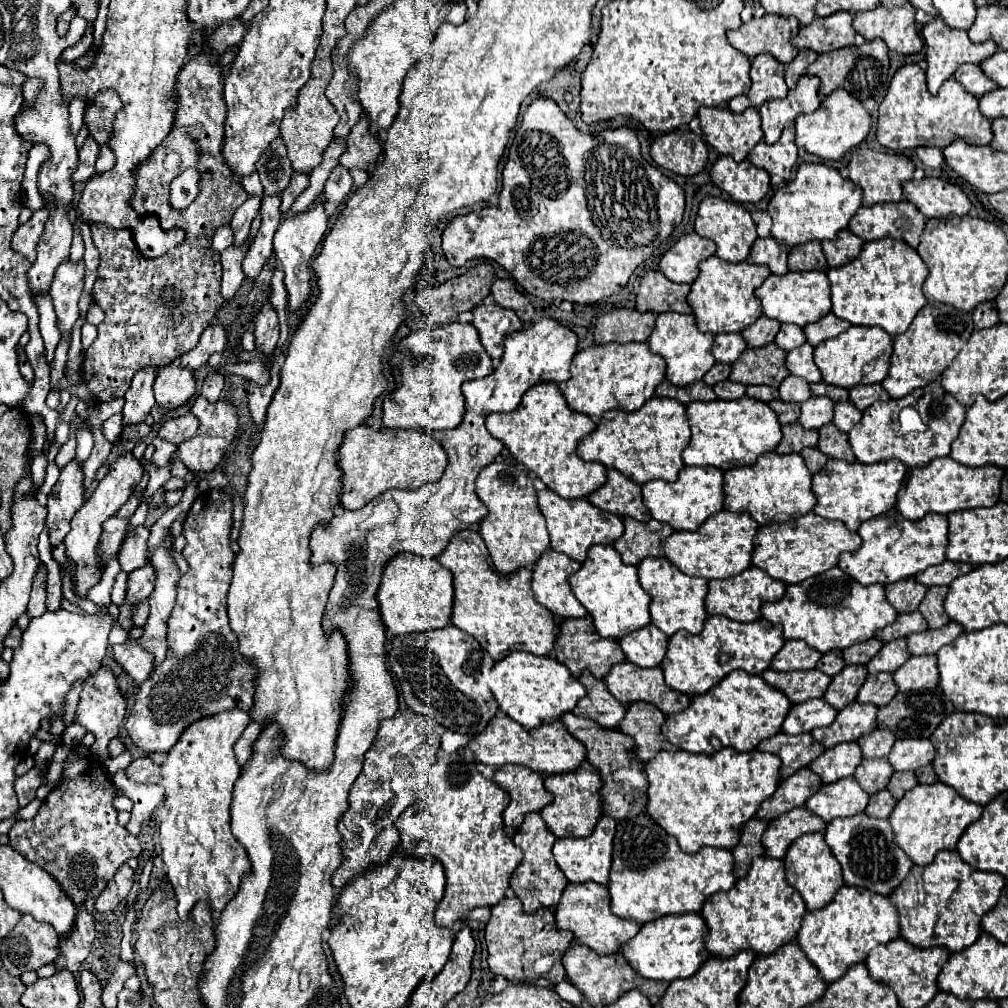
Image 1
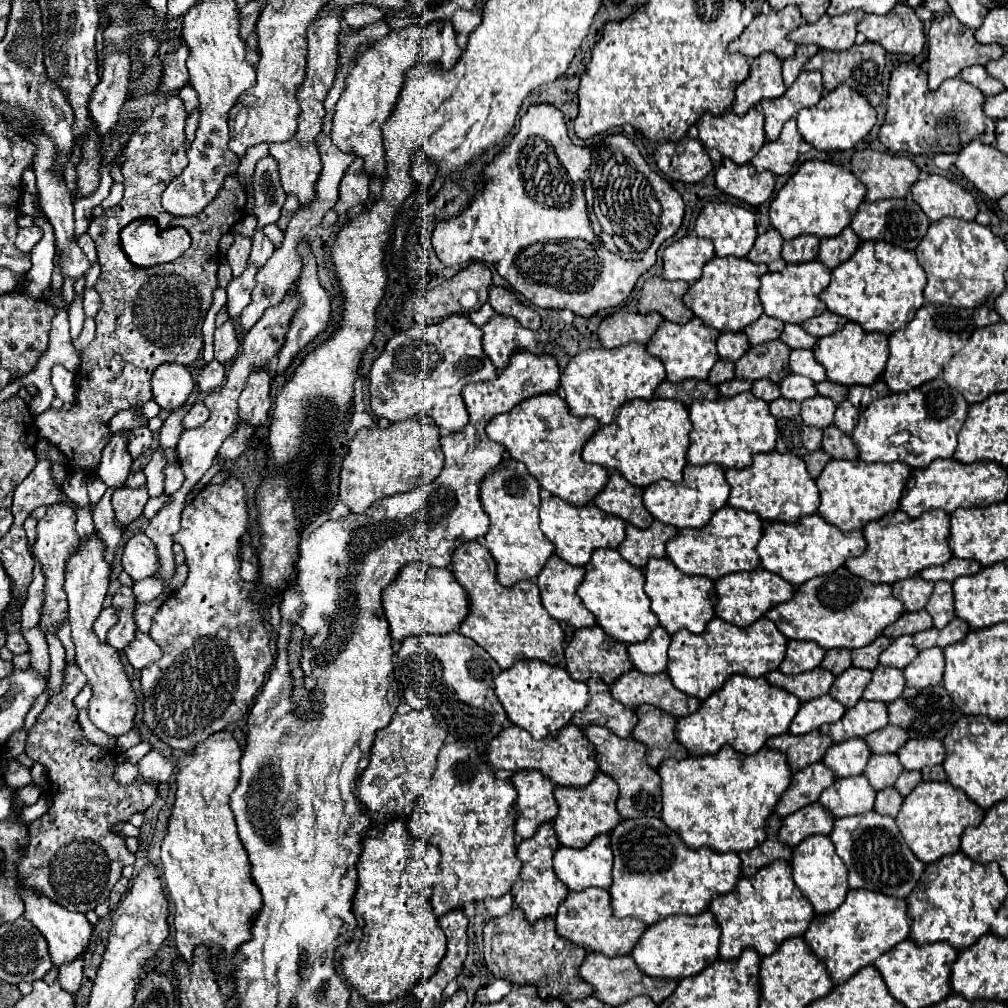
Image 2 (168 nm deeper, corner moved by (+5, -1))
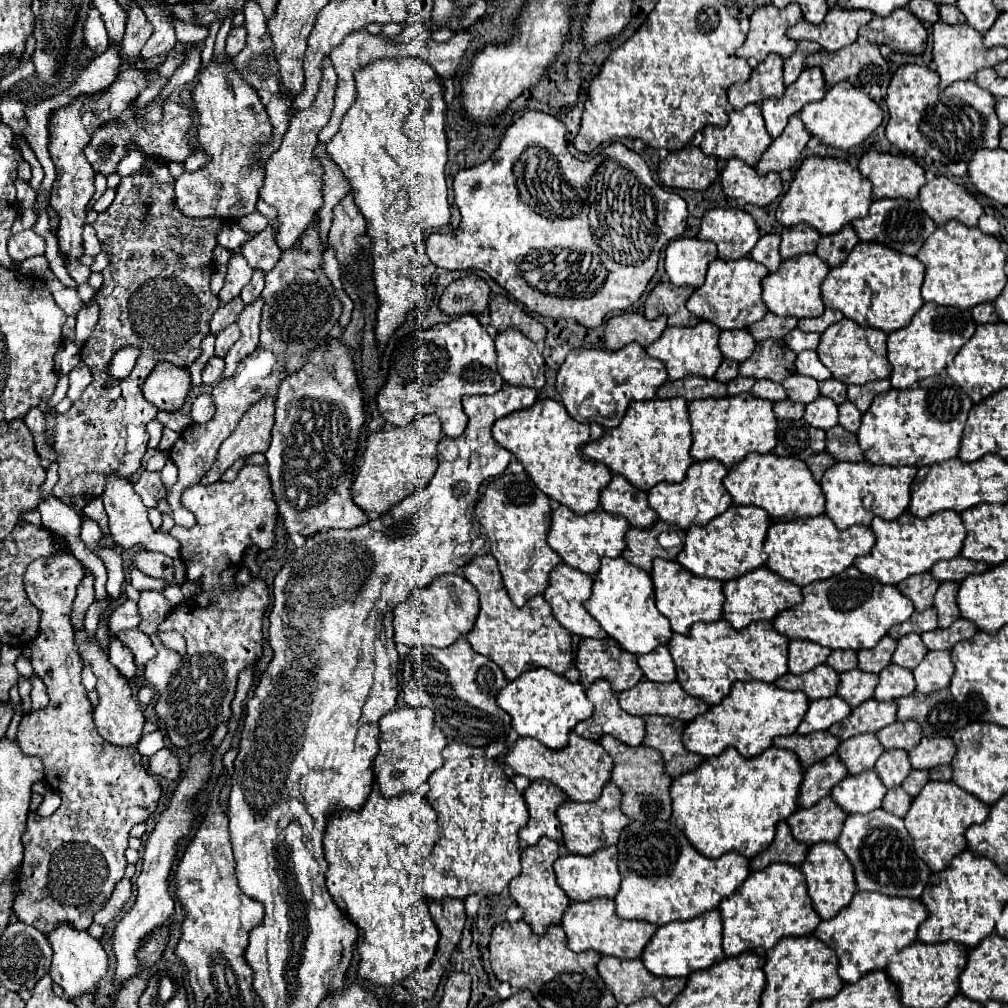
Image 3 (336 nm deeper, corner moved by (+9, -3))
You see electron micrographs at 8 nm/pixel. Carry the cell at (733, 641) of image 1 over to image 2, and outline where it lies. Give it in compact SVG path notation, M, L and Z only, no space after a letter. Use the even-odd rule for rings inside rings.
M714 617L700 635L694 635L686 629L672 635L666 673L670 675L676 689L702 701L716 689L720 689L730 675L738 673L748 677L762 677L778 669L786 653L786 643L788 639L766 617L758 619L746 629Z

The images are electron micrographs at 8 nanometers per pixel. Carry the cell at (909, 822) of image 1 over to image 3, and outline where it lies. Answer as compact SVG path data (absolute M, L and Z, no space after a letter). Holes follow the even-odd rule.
M930 781L924 785L918 797L914 797L910 811L904 817L906 829L910 837L914 839L914 849L920 859L926 861L926 865L932 871L940 871L966 849L966 829L972 823L982 823L990 813L990 807L984 805L980 799L958 787L954 781L942 783L942 781Z

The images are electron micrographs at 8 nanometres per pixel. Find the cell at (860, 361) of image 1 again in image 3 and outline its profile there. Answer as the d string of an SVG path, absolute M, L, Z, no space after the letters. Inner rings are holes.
M842 319L836 325L828 327L822 333L820 345L818 345L818 357L820 361L832 371L832 377L846 383L846 385L864 385L868 381L888 379L892 373L892 367L886 359L886 333L872 329L872 327L860 327L852 323L852 319Z

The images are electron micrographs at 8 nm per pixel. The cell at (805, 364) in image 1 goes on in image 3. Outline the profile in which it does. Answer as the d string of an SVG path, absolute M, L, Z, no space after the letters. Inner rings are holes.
M802 351L798 355L798 359L796 359L796 371L800 375L810 375L816 381L824 381L824 379L830 379L832 377L832 373L818 359L818 353L816 351Z

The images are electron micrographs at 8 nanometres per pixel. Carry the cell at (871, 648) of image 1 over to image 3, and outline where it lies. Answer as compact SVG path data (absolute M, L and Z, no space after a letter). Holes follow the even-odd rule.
M882 637L874 649L864 649L858 653L858 667L862 671L880 673L884 667L892 663L892 653L896 651L896 641L892 637Z

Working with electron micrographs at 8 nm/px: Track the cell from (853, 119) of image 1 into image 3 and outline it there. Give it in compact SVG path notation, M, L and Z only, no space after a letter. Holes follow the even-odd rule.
M836 83L834 87L830 87L826 91L826 97L822 101L804 105L800 117L802 117L804 125L808 127L808 131L814 137L822 139L824 145L850 149L854 145L860 145L872 131L876 131L876 127L884 119L884 113L880 109L880 105L874 103L870 99L870 95L866 95L864 91L860 91L848 83Z

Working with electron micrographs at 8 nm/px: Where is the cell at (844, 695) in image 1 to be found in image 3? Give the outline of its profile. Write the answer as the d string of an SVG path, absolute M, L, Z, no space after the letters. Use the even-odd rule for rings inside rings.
M850 669L850 671L846 671L846 673L840 675L838 695L850 707L858 707L860 703L872 699L876 685L878 685L878 675L866 673L862 669Z

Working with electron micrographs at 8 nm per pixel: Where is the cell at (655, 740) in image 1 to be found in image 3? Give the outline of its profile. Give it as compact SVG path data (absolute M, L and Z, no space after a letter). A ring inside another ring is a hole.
M662 715L646 717L646 737L644 745L662 753L666 763L666 773L670 777L680 777L694 771L704 759L690 753L682 745L682 731L686 723L680 719L670 719Z

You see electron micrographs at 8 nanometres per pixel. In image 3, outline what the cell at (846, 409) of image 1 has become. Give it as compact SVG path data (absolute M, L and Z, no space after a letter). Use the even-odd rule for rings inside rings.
M846 401L838 409L840 409L840 425L844 429L856 433L860 429L860 419L862 419L862 413L856 409L856 405L852 405L850 401Z

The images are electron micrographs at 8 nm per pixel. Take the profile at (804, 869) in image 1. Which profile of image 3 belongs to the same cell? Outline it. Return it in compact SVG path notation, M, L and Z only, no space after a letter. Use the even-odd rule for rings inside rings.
M816 843L810 847L806 861L800 865L802 873L806 875L808 893L812 897L814 909L822 919L832 919L840 909L848 907L854 893L856 893L856 879L854 869L844 851L836 843Z

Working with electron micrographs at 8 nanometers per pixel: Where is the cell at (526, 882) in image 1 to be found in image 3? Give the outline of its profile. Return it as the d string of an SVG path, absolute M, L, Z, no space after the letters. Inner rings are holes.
M542 837L536 845L526 847L522 851L522 873L510 881L510 895L524 909L524 921L538 935L544 935L550 925L558 925L562 921L564 911L570 905L568 895L558 887L554 877L552 865L556 859L558 859L558 843L548 837Z

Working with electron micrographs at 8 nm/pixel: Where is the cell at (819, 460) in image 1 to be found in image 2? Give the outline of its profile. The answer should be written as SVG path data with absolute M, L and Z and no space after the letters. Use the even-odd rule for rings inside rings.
M820 449L820 451L812 451L812 453L808 453L808 455L804 457L804 463L806 463L806 467L808 467L810 477L816 479L816 477L822 473L824 465L826 465L830 459L832 459L832 457L826 455L822 449Z

